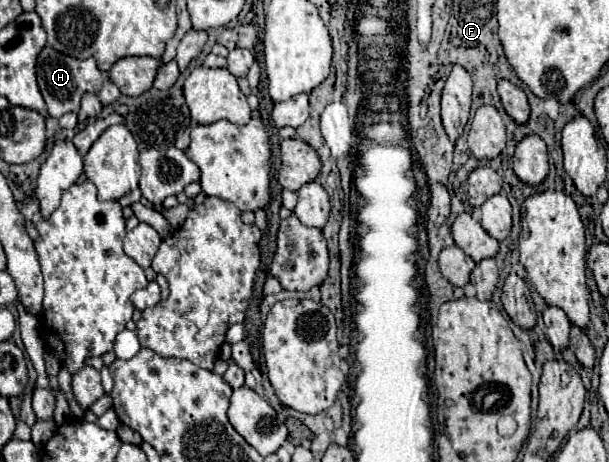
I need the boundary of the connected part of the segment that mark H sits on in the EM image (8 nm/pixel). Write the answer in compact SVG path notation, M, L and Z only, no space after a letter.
M46 45L40 51L40 57L38 57L38 85L40 85L40 91L42 91L42 97L46 101L50 117L58 119L64 113L78 113L82 95L84 93L98 93L102 89L104 81L106 81L106 77L96 67L94 57L80 61L80 59L70 57L70 55L54 51L50 45Z

